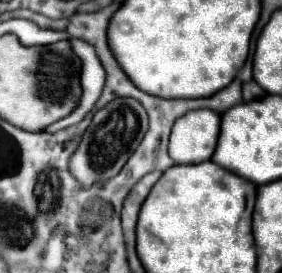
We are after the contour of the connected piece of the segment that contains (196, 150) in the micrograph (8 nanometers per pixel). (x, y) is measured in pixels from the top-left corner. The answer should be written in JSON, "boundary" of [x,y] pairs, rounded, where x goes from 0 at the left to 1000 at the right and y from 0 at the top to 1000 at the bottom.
{"boundary":[[[752,399],[667,407],[638,429],[603,495],[596,560],[624,597],[738,590],[780,495],[780,414]]]}

